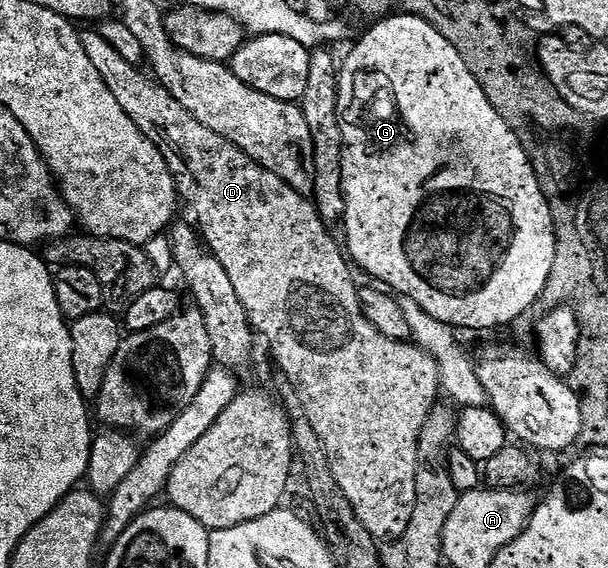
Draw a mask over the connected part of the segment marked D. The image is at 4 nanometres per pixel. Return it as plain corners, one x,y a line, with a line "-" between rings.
87,27
87,30
84,28
80,32
79,38
81,39
81,47
85,47
85,55
89,55
93,68
97,70
97,75
101,75
105,87
109,87
109,91
113,91
113,99
117,99
117,103
121,103
121,111
125,111
125,115
129,115
129,119
133,119
133,123
137,123
141,132
155,144
157,151
161,151
161,155
175,180
175,187
179,191
182,204
187,204
195,212
194,224
197,226
207,248
211,250
211,254
219,260
221,267
225,267
225,272
228,273
229,280
233,282
233,287
237,291
237,296
241,298
241,303
245,303
245,311
251,320
252,329
255,330
256,334
261,335
262,340
263,337
267,340
267,345
271,348
276,363
279,364
277,366
278,372
284,373
289,380
298,385
299,393
303,396
307,407
309,423
313,423
313,431
317,431
317,435
321,435
321,443
325,443
325,455
329,455
329,467
333,467
333,479
337,479
341,491
345,491
345,499
349,499
357,519
361,519
365,531
369,531
369,535
373,535
376,541
380,543
394,541
409,527
409,523
413,519
415,500
419,497
417,495
419,436
425,427
425,419
441,397
439,364
424,349
419,348
414,343
385,339
385,335
381,335
381,331
377,331
377,327
373,327
373,323
369,323
369,319
365,319
363,308
359,302
360,286
355,285
354,279
351,278
352,266
349,264
340,242
338,245
331,238
331,233
327,230
330,229
328,222
321,219
321,215
315,210
315,202
311,197
303,197
297,191
293,191
293,187
289,187
281,179
277,179
277,175
273,175
268,169
263,169
253,159
249,159
249,155
242,153
233,143
229,143
229,139
217,135
217,131
209,131
209,127
205,127
205,123
197,123
197,119
193,119
193,115
189,115
189,111
185,111
185,107
181,107
181,103
177,103
177,99
173,99
171,92
164,85
159,84
150,72
129,63
129,59
124,59
117,52
117,47
105,43
105,39
101,39
101,35
94,28

